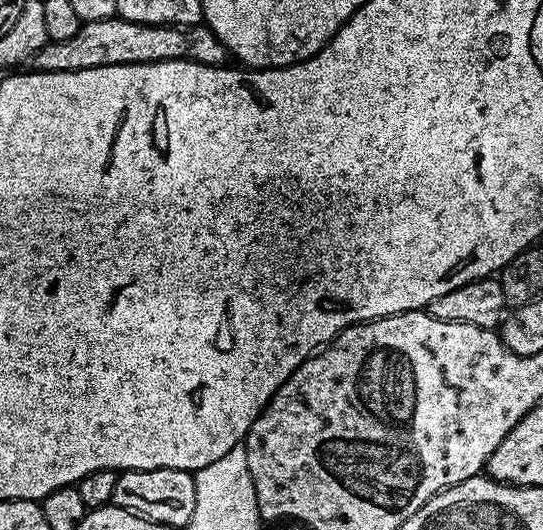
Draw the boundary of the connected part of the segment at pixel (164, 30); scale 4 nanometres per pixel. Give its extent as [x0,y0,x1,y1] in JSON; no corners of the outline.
[32,16,228,72]

